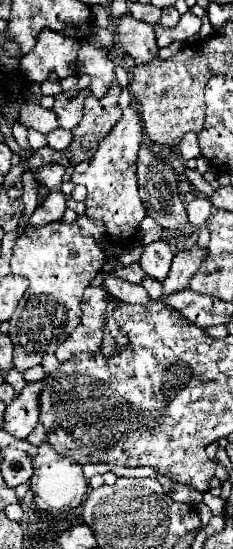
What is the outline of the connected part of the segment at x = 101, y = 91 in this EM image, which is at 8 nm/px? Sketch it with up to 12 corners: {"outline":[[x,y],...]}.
{"outline":[[96,44],[78,52],[82,72],[90,74],[96,98],[108,94],[114,64],[108,52]]}

